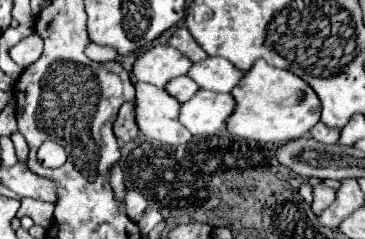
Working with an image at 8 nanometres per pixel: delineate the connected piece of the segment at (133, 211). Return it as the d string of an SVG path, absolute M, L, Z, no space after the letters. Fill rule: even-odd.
M128 191L126 193L126 209L128 209L128 217L134 221L134 223L138 223L140 221L140 217L142 217L142 213L146 211L146 199L142 197L142 195L138 195L136 191Z

